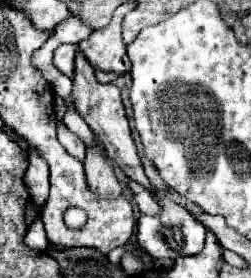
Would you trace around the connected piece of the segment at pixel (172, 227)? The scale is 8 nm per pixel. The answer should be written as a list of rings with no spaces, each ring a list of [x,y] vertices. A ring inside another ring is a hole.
[[[161,197],[159,201],[161,213],[151,217],[151,215],[141,215],[137,221],[137,243],[153,257],[153,259],[177,259],[183,255],[195,255],[201,251],[205,245],[205,233],[207,229],[193,219],[191,211],[187,211],[183,205],[173,203],[167,197]]]

